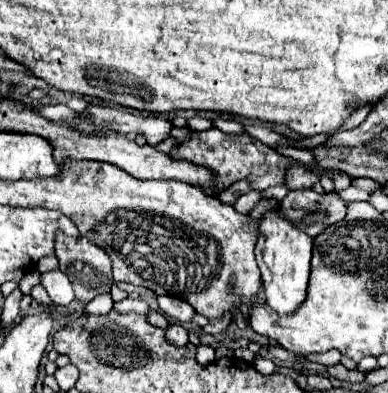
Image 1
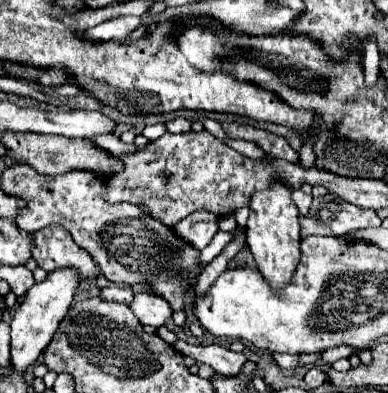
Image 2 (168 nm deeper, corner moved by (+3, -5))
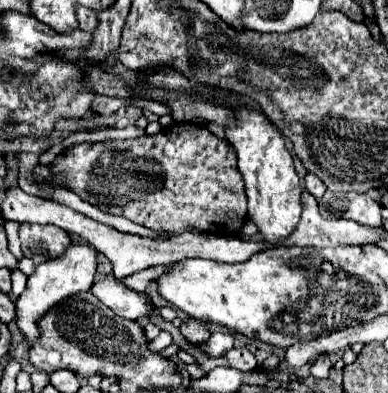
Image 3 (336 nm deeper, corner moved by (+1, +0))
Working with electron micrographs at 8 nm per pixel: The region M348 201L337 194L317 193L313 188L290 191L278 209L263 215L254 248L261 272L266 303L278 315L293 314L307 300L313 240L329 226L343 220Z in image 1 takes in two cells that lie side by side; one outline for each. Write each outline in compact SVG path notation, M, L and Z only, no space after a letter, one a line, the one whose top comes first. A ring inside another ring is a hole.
M309 188L288 192L280 201L278 210L298 230L314 239L345 218L347 204L348 201L337 194L319 194Z
M278 209L268 211L261 219L255 259L261 272L266 303L278 315L293 314L307 300L313 240L284 218Z

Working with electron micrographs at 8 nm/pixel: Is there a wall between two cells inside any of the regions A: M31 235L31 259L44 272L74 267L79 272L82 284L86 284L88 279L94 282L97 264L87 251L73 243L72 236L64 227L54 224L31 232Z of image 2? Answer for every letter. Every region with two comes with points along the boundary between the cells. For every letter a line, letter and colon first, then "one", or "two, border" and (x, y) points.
A: one

